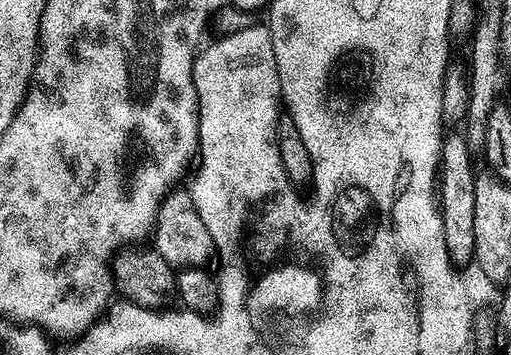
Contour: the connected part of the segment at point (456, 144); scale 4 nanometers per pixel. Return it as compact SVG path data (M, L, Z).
M446 133L441 144L441 164L439 167L439 213L443 220L443 244L447 244L447 256L454 267L462 268L474 261L475 252L475 180L473 170L474 151L470 150L464 133Z

